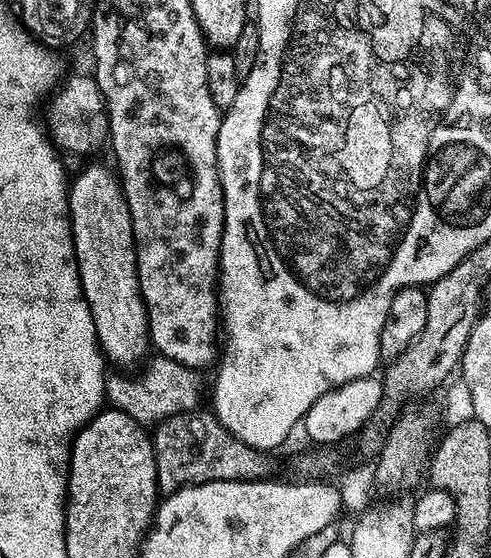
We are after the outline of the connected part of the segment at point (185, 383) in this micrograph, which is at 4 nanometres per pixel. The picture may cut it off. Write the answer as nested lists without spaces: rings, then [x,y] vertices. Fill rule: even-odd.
[[[157,356],[154,359],[142,378],[110,377],[105,384],[108,405],[127,412],[127,416],[142,424],[156,424],[176,414],[198,409],[202,405],[202,375],[170,358]]]

